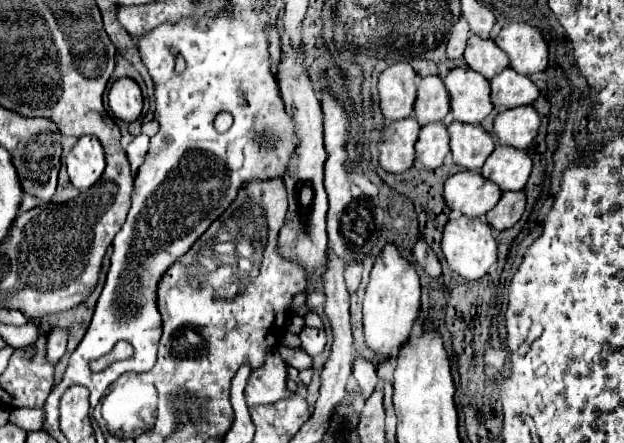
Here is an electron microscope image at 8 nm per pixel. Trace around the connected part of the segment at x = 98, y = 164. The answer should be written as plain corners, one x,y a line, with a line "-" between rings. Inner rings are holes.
80,136
78,144
66,156
70,182
78,190
88,190
104,172
104,150
96,136

